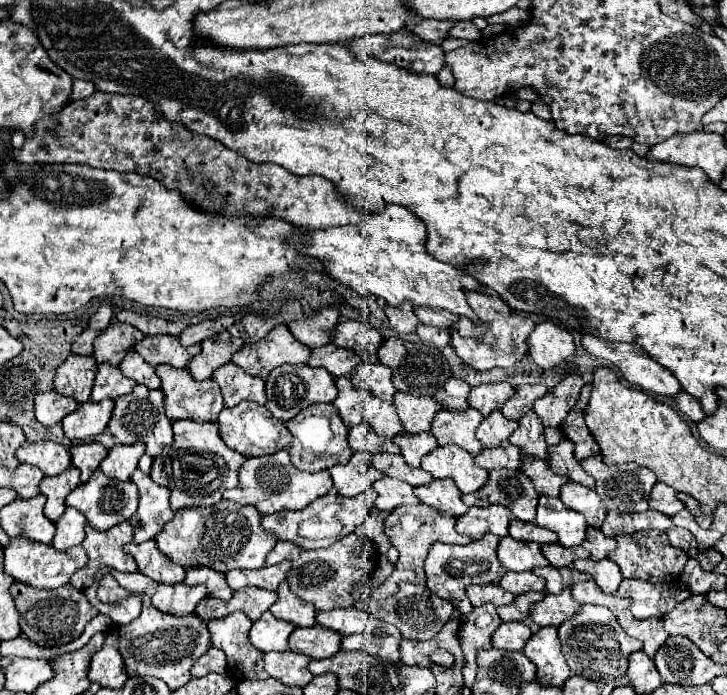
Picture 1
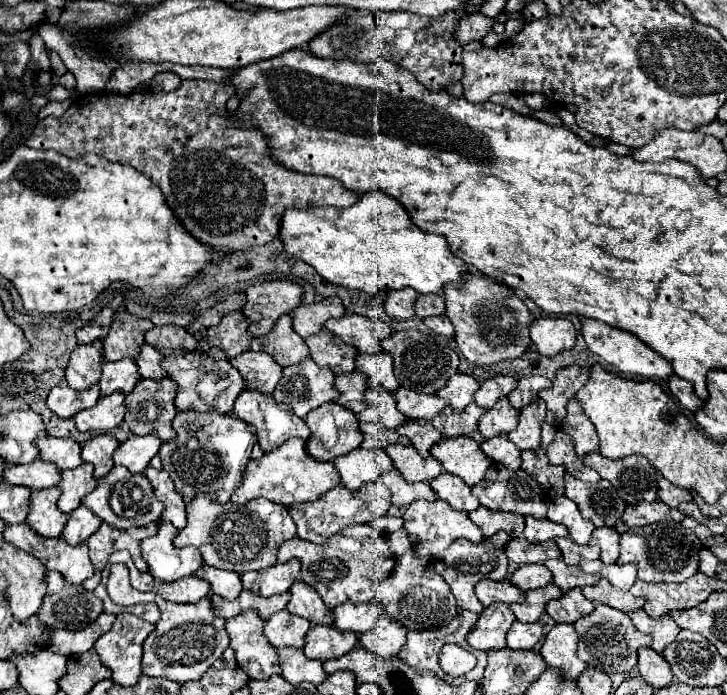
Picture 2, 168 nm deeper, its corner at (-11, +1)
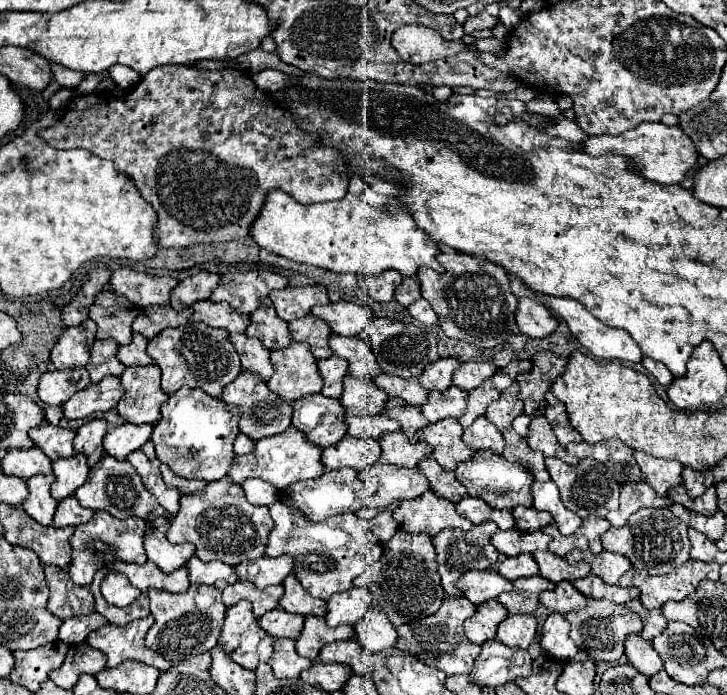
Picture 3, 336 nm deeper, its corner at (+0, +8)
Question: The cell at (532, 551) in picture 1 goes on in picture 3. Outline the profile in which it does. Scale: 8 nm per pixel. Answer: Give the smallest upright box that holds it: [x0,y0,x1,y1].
[491,529,549,557]

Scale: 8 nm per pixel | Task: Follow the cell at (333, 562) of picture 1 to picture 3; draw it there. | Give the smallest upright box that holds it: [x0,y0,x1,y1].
[265,503,383,599]

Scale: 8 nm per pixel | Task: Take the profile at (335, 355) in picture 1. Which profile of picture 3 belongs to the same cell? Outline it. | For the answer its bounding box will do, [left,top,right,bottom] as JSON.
[289,315,333,359]

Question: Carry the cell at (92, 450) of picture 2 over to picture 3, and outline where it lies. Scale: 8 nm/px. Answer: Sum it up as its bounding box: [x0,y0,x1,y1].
[75,419,107,467]

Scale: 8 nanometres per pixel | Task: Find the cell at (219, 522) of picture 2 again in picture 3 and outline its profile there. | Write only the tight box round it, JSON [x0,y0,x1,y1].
[167,479,273,567]

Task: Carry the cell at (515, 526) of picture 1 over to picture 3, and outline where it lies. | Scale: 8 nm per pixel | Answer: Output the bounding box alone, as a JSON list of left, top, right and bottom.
[513,507,553,531]

